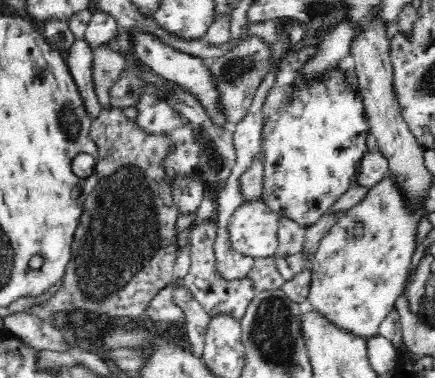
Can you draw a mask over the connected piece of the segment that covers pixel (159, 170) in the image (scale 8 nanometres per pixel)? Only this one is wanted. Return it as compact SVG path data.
M120 107L104 108L100 113L100 116L97 116L94 119L94 122L92 122L90 138L93 141L96 141L99 150L98 156L95 160L95 167L93 168L94 174L97 175L97 183L94 190L84 199L84 206L82 207L82 212L78 219L78 224L70 247L71 255L65 268L62 288L60 288L60 290L58 290L50 300L46 300L43 304L36 305L26 312L30 314L38 314L41 318L46 318L52 322L55 315L58 315L59 313L69 314L75 310L81 309L88 314L106 316L112 320L118 320L122 317L129 318L130 320L142 325L148 325L150 324L150 320L145 311L147 310L150 301L160 290L164 289L168 284L171 284L176 280L175 266L178 255L178 244L176 243L178 224L176 224L176 222L178 222L179 210L176 203L173 201L170 187L168 186L168 183L166 183L166 160L168 160L168 154L172 154L172 150L174 150L174 143L172 143L170 135L166 132L156 133L144 130L144 127L140 127L138 120L128 118Z

